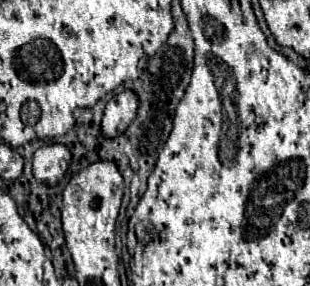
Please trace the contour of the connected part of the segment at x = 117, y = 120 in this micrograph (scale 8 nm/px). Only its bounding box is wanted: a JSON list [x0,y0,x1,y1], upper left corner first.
[102,90,138,136]

